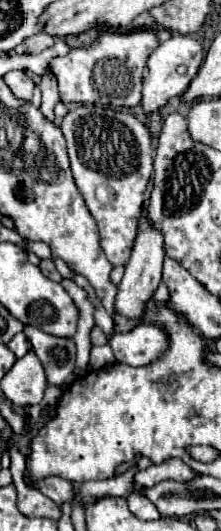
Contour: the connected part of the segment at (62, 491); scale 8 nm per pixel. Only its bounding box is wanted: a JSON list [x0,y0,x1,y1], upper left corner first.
[39,476,75,504]

